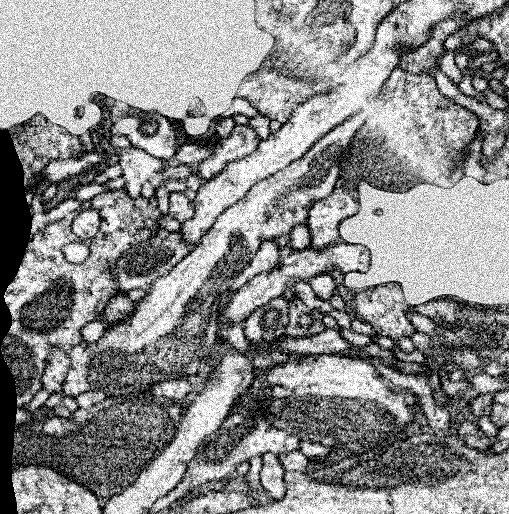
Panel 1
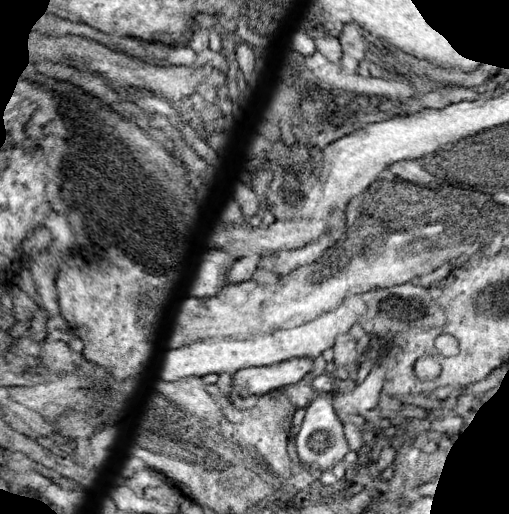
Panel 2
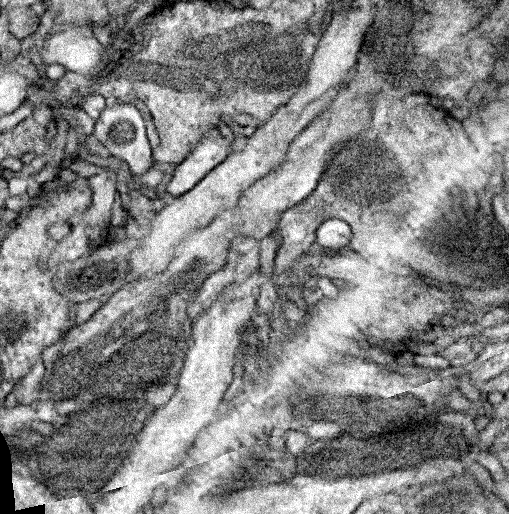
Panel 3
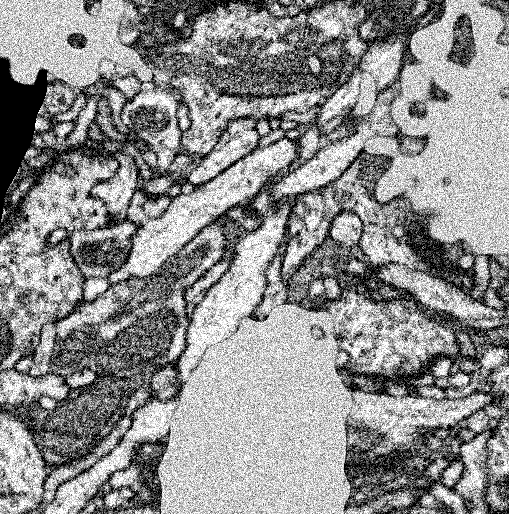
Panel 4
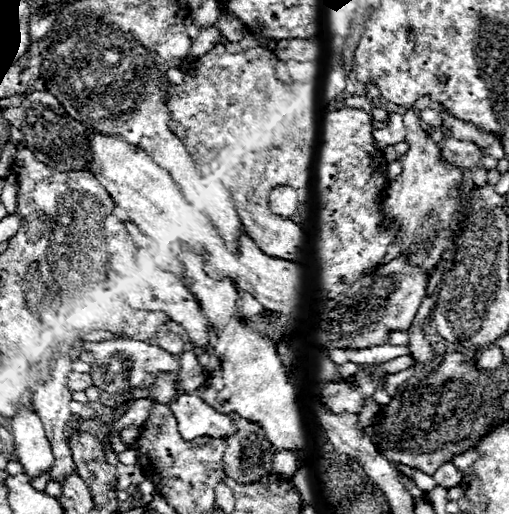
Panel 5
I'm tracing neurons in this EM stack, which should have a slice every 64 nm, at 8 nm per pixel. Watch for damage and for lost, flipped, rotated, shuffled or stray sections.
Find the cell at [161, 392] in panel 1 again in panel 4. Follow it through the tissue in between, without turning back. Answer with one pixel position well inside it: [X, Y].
[163, 380]

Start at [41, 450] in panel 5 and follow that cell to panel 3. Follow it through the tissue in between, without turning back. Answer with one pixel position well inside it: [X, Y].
[0, 96]

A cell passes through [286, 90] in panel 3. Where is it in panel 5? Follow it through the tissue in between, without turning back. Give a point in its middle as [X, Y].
[48, 295]

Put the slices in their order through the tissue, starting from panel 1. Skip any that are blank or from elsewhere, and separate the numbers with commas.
1, 2, 3, 4, 5

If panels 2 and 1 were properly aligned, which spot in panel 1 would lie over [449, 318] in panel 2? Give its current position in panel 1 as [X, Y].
[83, 276]

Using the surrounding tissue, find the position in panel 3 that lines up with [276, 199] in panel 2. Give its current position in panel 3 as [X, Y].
[259, 320]

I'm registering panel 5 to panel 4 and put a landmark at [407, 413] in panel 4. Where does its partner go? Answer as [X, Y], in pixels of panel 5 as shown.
[412, 179]

